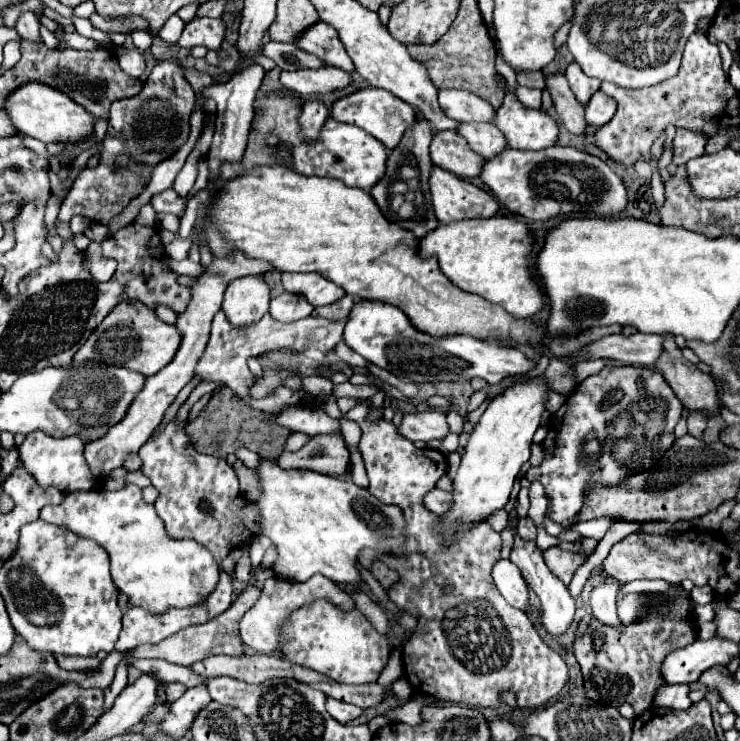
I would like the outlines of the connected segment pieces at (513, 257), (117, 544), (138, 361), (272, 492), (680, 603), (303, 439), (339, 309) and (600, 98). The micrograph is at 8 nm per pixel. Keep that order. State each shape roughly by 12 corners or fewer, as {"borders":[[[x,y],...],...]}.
{"borders":[[[440,222],[418,242],[464,292],[530,318],[544,306],[530,230]],[[136,484],[70,492],[46,522],[104,546],[154,614],[202,602],[210,552],[166,536]],[[124,300],[72,364],[98,360],[152,376],[180,346],[176,326]],[[260,460],[260,526],[290,582],[362,588],[404,514],[350,480]],[[684,600],[612,630],[592,620],[574,656],[586,696],[652,706],[660,664],[696,640]],[[292,432],[284,442],[286,452],[296,452],[310,442],[308,434]],[[344,294],[340,302],[314,308],[316,316],[344,318],[354,306],[354,298]],[[598,90],[590,98],[586,122],[604,126],[616,112],[616,102]]]}

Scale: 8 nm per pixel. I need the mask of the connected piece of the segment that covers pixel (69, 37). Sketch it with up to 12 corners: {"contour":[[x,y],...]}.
{"contour":[[64,34],[74,50],[96,50],[98,42],[80,34]]}

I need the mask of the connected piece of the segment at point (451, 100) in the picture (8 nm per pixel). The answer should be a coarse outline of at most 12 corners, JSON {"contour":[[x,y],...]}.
{"contour":[[440,90],[456,122],[492,122],[494,108],[468,90]]}

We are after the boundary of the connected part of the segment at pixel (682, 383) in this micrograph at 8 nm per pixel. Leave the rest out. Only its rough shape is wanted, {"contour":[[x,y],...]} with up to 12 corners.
{"contour":[[662,334],[664,354],[654,366],[688,410],[718,412],[710,374],[688,362]]}

